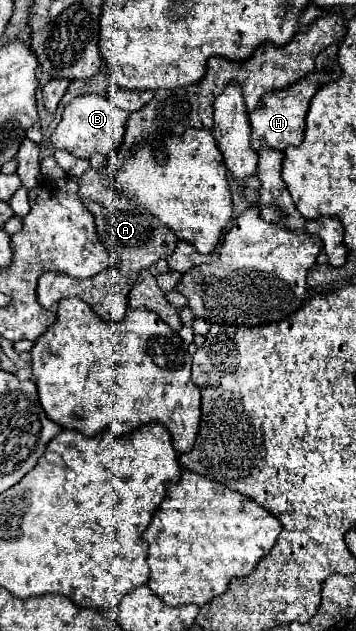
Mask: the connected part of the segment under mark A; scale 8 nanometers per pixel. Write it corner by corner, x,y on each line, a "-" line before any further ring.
90,168
88,172
84,172
84,176
78,180
78,184
80,184
82,200
86,202
88,210
96,218
96,230
98,230
100,242
106,246
106,250
112,256
118,256
118,262
116,262
116,266
112,264
108,270
102,270
92,278
72,278
68,274
46,272
38,280
38,288
36,288
38,304
44,308
52,308
60,298
78,296
88,306
92,306
92,310
98,316
102,316
104,320
118,322
124,318
124,314
128,310
128,292
130,292
138,272
144,268
150,268
160,258
168,258
170,250
176,248
178,238
168,226
154,220
144,208
134,206
128,196
118,194
118,190
114,190
110,186
110,182
106,182
106,176
100,170

